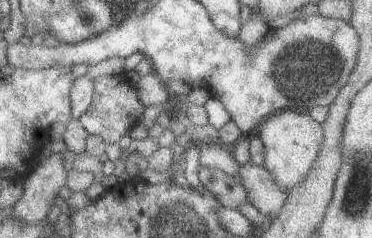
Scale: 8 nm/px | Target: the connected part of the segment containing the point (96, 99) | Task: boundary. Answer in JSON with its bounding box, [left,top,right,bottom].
[77,72,144,144]

